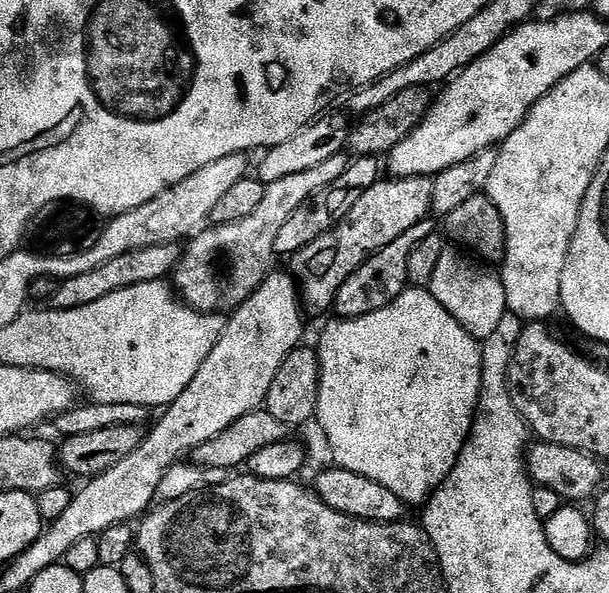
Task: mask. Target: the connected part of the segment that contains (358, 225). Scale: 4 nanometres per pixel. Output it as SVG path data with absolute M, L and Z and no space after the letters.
M394 178L389 182L378 180L339 220L331 232L323 232L319 240L311 240L307 248L300 250L298 254L292 255L291 273L299 283L299 297L304 309L313 314L321 314L332 311L333 301L343 288L343 280L355 272L368 260L372 254L387 248L391 240L399 240L403 232L415 228L415 224L426 221L430 217L433 204L433 178Z

